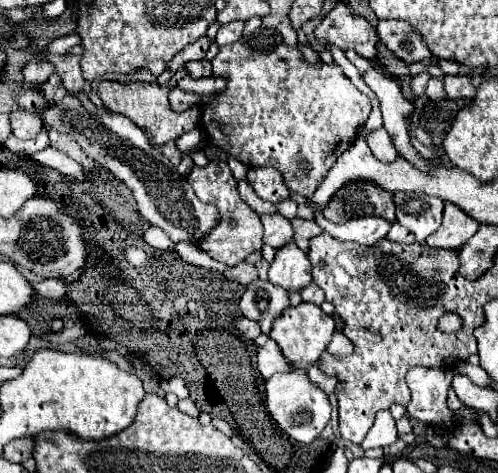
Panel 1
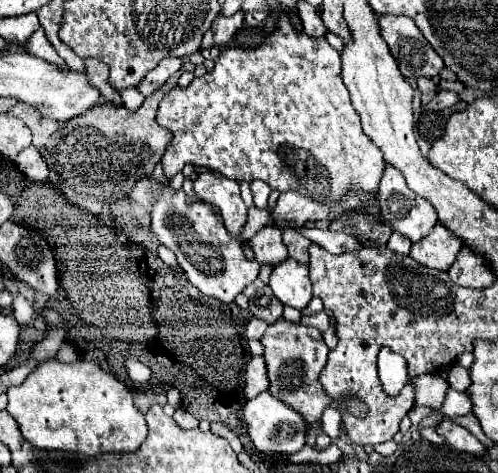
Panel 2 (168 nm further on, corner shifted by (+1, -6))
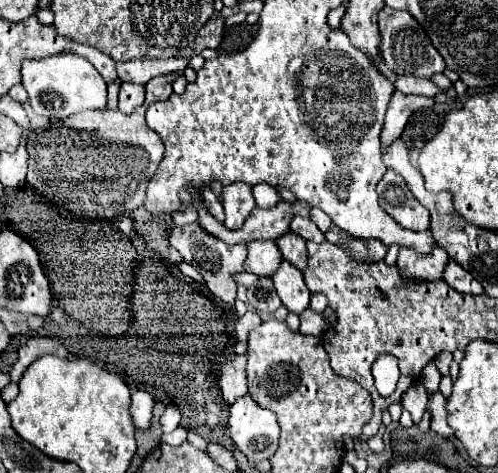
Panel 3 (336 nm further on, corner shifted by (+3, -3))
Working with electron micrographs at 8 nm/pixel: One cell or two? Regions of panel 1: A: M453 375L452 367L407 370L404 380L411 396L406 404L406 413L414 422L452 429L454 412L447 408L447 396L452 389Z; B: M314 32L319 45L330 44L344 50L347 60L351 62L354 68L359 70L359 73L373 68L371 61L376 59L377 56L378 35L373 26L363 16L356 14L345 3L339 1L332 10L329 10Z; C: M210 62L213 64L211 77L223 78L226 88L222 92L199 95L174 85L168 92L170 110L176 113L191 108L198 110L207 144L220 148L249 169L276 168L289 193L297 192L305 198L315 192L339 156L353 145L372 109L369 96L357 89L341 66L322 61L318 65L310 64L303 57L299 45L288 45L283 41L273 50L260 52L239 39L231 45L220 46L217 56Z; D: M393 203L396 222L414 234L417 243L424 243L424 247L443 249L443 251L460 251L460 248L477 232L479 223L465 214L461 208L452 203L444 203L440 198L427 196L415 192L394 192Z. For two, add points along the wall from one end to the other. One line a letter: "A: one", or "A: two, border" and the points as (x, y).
A: one
B: two, border (345, 51), (350, 48), (370, 61)
C: one
D: two, border (444, 203), (441, 223), (424, 242)

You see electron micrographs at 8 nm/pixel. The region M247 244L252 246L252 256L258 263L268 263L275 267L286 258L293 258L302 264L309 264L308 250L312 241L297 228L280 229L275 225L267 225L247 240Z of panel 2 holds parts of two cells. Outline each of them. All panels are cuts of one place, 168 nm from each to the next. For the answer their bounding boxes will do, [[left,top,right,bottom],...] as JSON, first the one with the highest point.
[[247,225,289,267],[283,227,312,264]]

